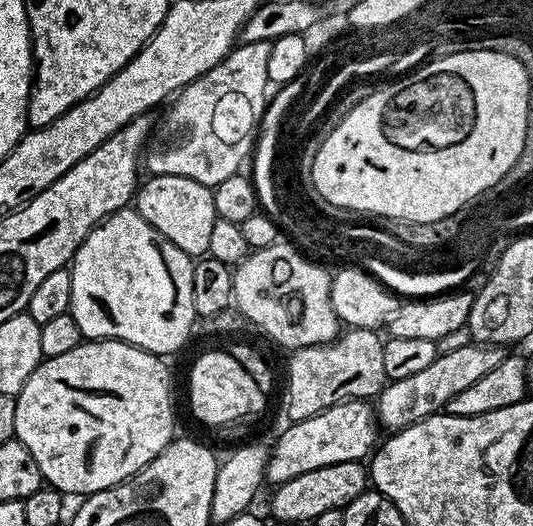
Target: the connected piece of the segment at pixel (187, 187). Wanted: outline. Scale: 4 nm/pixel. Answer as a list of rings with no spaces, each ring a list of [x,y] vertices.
[[[176,174],[150,176],[141,181],[132,204],[140,218],[148,222],[148,226],[164,234],[164,238],[168,238],[172,246],[180,246],[184,254],[192,258],[201,258],[209,253],[212,226],[218,215],[213,191],[207,185]]]

